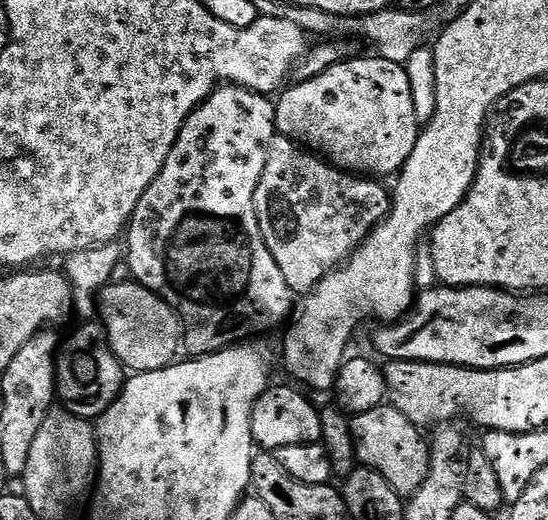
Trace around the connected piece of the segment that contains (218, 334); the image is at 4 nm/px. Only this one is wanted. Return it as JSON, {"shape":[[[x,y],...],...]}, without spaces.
{"shape":[[[234,85],[216,87],[212,95],[199,104],[198,109],[192,111],[185,121],[161,173],[157,173],[153,185],[149,185],[149,189],[145,189],[141,201],[137,201],[137,209],[131,215],[131,222],[125,228],[125,240],[127,239],[127,243],[125,242],[125,266],[127,265],[128,269],[131,270],[130,278],[134,282],[142,283],[144,287],[148,287],[153,294],[159,295],[178,313],[181,324],[181,343],[188,356],[212,355],[218,351],[224,351],[226,347],[234,347],[240,341],[247,341],[255,337],[251,335],[263,335],[266,331],[275,331],[279,326],[282,328],[292,318],[293,312],[296,310],[296,292],[292,291],[289,281],[285,281],[285,273],[281,273],[281,269],[277,269],[277,261],[273,261],[273,253],[269,253],[269,249],[259,232],[259,222],[255,212],[257,185],[261,181],[261,173],[265,169],[267,150],[276,134],[275,103],[268,96],[260,95],[258,91],[251,91],[247,87]]]}

